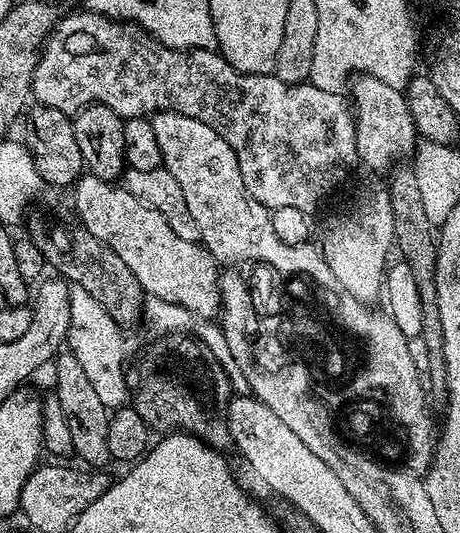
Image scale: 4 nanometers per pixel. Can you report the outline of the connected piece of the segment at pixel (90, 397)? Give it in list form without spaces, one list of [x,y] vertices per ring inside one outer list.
[[[61,351],[54,358],[56,365],[56,390],[54,396],[62,407],[62,415],[65,416],[66,426],[70,427],[70,436],[73,439],[73,454],[80,456],[88,467],[104,467],[112,461],[109,446],[108,418],[110,410],[108,406],[98,399],[94,386],[86,371],[82,371],[82,363],[70,351]]]

